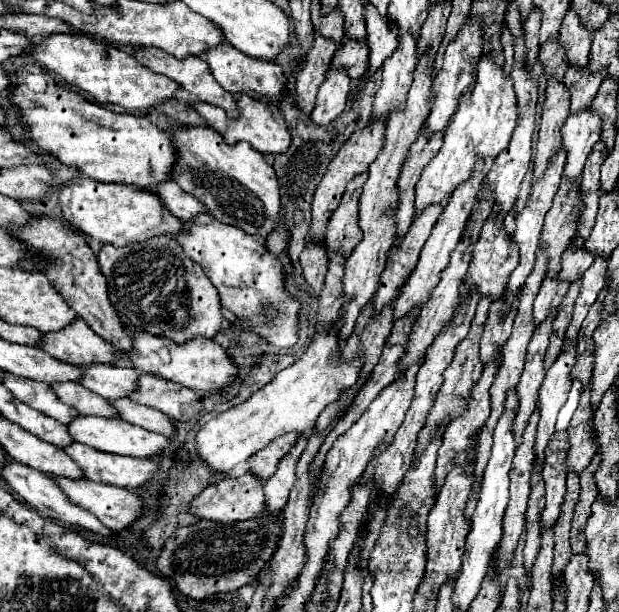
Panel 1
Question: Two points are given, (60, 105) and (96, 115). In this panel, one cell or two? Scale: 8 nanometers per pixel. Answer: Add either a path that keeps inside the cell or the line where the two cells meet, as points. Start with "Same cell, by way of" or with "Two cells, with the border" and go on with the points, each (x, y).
Same cell, by way of (65, 102)

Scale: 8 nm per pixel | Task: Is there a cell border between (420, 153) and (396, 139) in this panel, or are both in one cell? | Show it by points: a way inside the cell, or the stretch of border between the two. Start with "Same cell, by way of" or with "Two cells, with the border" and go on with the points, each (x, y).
Two cells, with the border (397, 229), (394, 217), (399, 203), (397, 182), (399, 181), (403, 164), (408, 158), (410, 147), (418, 140), (421, 128), (423, 127)

